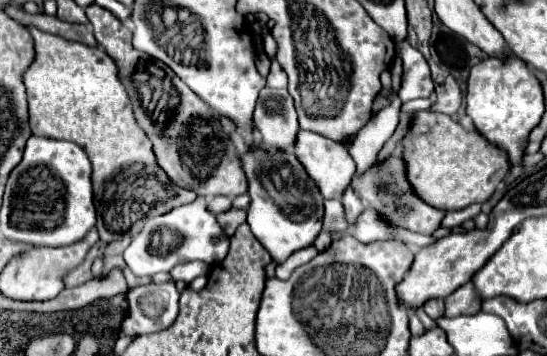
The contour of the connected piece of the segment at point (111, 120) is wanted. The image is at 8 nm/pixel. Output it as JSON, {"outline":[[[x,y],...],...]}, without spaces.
{"outline":[[[29,27],[29,33],[35,39],[35,61],[25,71],[25,85],[29,91],[29,121],[33,133],[51,139],[73,141],[83,147],[93,163],[93,191],[97,207],[97,231],[101,241],[111,243],[113,239],[131,233],[137,235],[145,219],[163,215],[179,205],[191,203],[197,195],[189,189],[175,185],[167,173],[157,165],[153,143],[147,133],[137,125],[131,99],[127,89],[117,77],[115,61],[105,53],[103,47],[89,47],[85,43],[67,41],[63,37],[43,33],[35,27]]]}

